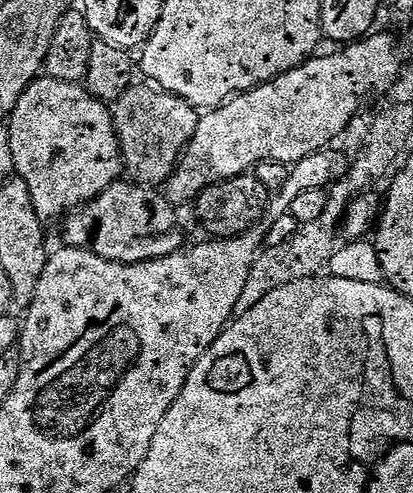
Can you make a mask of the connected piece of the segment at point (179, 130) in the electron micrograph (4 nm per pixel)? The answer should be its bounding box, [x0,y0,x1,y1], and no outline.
[111,83,200,186]

